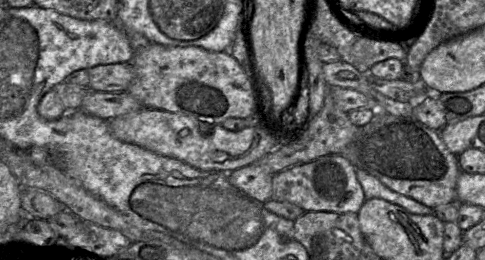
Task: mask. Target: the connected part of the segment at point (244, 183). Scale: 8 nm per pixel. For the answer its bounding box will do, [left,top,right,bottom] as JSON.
[228,163,273,203]

